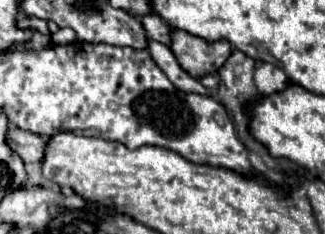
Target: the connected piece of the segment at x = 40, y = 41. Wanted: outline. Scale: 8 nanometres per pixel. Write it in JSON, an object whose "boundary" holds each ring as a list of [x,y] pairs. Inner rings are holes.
{"boundary":[[[32,29],[32,37],[28,41],[24,41],[24,49],[44,49],[46,45],[50,45],[50,37],[40,33],[38,29]]]}

